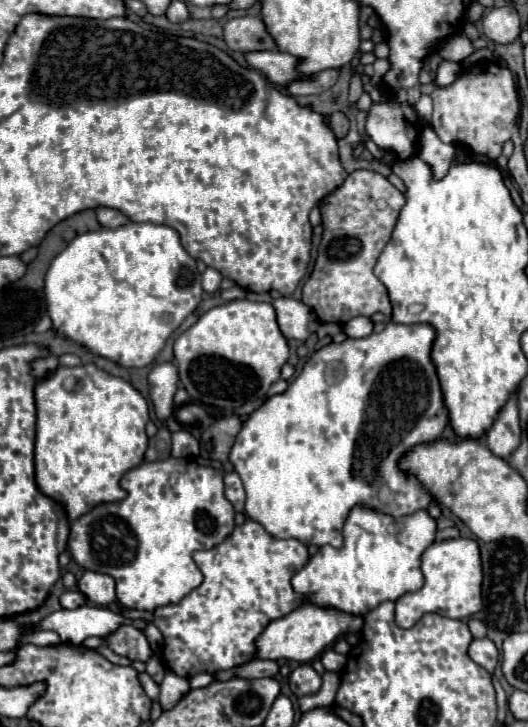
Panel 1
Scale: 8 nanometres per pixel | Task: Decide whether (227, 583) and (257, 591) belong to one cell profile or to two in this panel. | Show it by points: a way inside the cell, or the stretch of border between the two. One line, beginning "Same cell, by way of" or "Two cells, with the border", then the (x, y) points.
Same cell, by way of (242, 589)

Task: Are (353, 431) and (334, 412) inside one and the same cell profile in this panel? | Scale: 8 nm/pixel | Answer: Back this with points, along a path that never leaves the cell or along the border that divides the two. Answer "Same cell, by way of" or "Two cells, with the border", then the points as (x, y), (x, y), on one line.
Same cell, by way of (348, 417)

